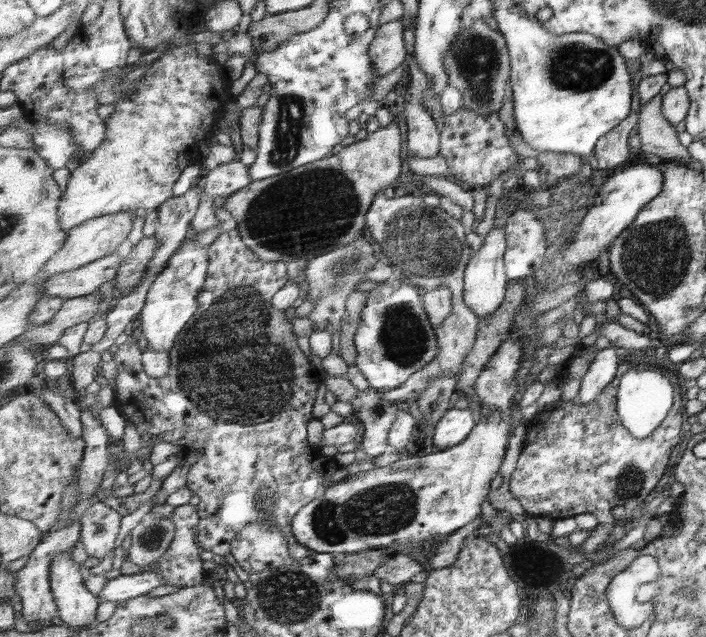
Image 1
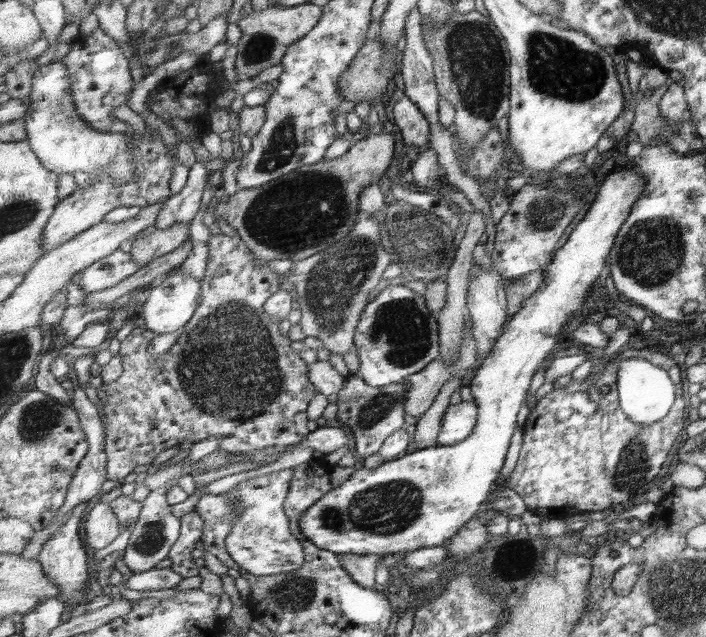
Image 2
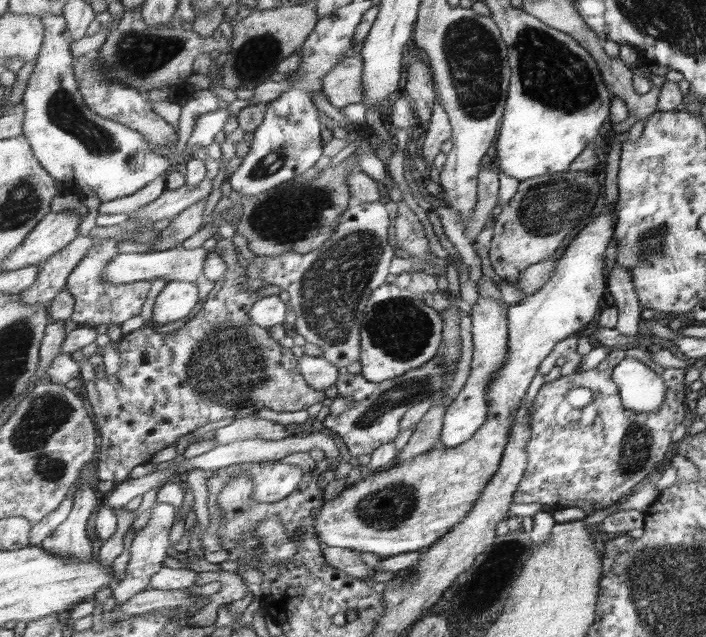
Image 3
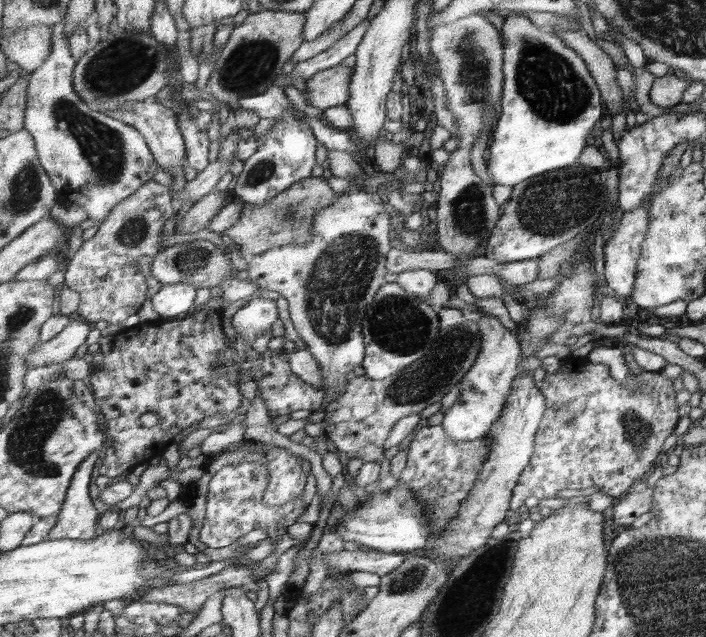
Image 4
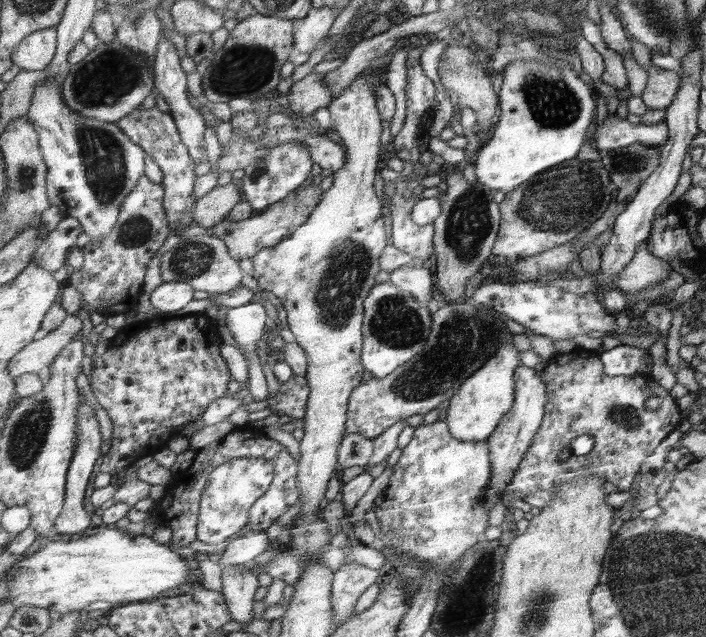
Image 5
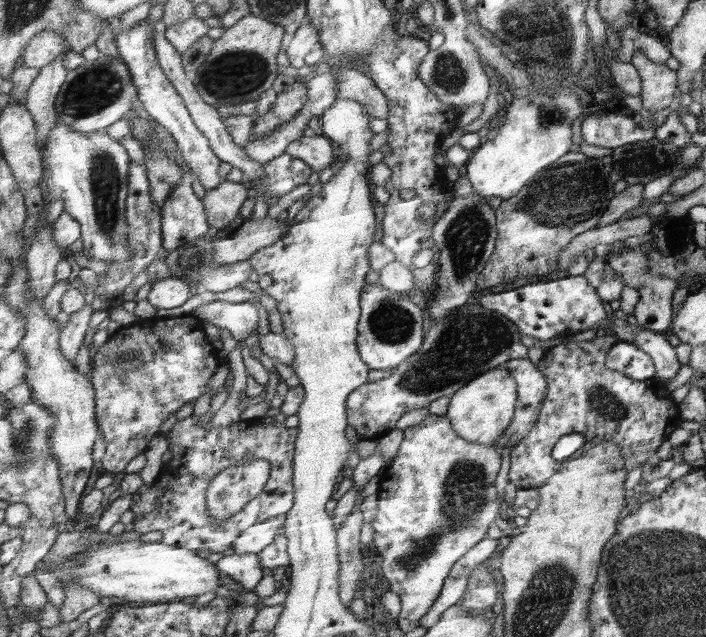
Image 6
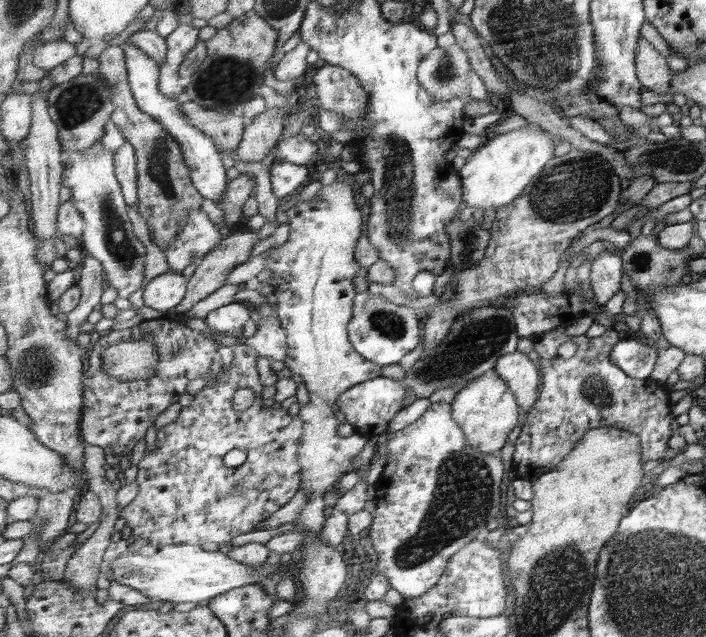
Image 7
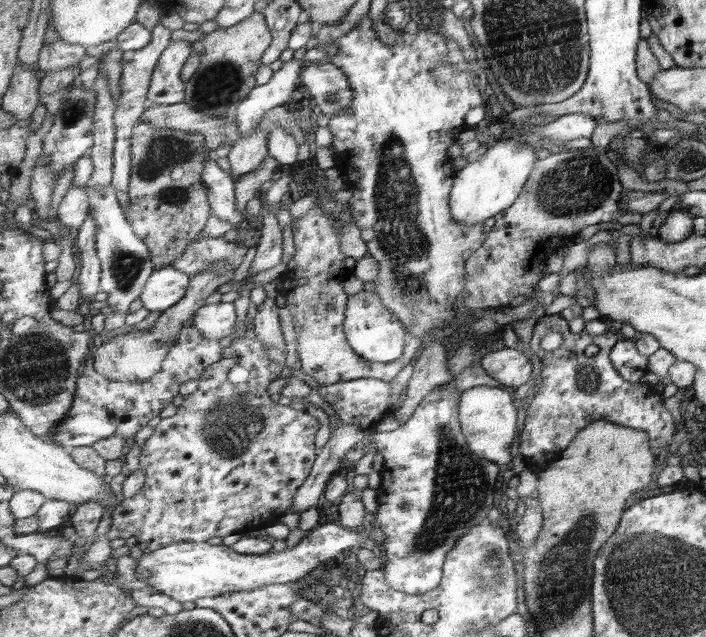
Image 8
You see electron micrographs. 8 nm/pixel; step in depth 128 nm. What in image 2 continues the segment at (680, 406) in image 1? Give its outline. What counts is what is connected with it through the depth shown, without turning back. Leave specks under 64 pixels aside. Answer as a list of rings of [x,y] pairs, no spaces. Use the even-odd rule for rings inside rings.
[[[653,345],[642,349],[635,349],[635,347],[632,347],[621,352],[615,360],[611,360],[603,372],[591,374],[587,380],[575,380],[575,378],[571,378],[570,382],[565,384],[563,388],[553,389],[551,392],[547,393],[531,409],[530,414],[523,424],[523,444],[520,449],[516,466],[511,473],[511,479],[509,479],[509,487],[517,491],[525,499],[528,510],[535,515],[538,515],[540,518],[558,519],[567,517],[574,512],[597,512],[607,510],[608,508],[611,508],[613,504],[621,506],[628,504],[630,502],[629,500],[633,500],[633,497],[637,492],[642,491],[645,487],[653,484],[653,482],[657,480],[657,474],[659,474],[661,468],[665,466],[665,462],[667,462],[667,458],[669,458],[669,454],[671,454],[671,448],[673,448],[675,440],[679,438],[679,432],[685,430],[685,420],[687,420],[687,413],[689,410],[687,406],[689,406],[689,403],[687,404],[687,400],[683,398],[683,372],[681,372],[681,369],[682,368],[677,364],[677,361],[674,360],[674,357],[664,349],[654,347]],[[631,357],[645,358],[648,359],[649,362],[653,362],[653,364],[660,365],[661,368],[664,368],[669,372],[673,381],[677,383],[677,398],[671,412],[669,412],[665,418],[659,420],[659,422],[651,424],[651,426],[641,426],[641,424],[633,422],[628,414],[625,414],[620,403],[620,396],[618,393],[619,364],[622,360],[625,360],[625,358]]]

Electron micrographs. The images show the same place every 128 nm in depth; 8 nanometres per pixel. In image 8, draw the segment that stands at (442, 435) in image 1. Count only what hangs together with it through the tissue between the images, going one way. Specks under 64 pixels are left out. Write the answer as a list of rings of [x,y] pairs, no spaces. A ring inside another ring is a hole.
[[[480,385],[462,392],[459,405],[460,422],[466,434],[470,449],[479,456],[491,459],[498,465],[512,466],[511,444],[517,438],[517,426],[521,423],[521,409],[515,406],[515,399],[509,390]]]

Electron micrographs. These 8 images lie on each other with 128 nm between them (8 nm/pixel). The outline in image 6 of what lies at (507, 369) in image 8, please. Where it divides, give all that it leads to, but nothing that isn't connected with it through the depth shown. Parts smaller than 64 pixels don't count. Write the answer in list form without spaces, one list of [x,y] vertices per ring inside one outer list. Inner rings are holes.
[[[529,358],[511,360],[505,363],[505,366],[517,381],[519,402],[511,425],[497,441],[499,450],[505,446],[510,446],[512,449],[533,430],[548,392],[546,375]]]

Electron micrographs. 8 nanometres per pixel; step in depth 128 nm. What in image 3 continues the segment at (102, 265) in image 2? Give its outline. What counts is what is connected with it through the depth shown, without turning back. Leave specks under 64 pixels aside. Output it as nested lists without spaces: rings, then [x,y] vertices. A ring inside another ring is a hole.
[[[180,245],[173,250],[163,250],[163,252],[146,252],[146,253],[119,253],[111,263],[105,267],[105,273],[101,278],[107,284],[131,284],[133,282],[152,281],[157,278],[163,278],[167,282],[171,281],[189,281],[197,282],[203,274],[203,266],[205,266],[205,256],[211,256],[205,248],[183,248]]]

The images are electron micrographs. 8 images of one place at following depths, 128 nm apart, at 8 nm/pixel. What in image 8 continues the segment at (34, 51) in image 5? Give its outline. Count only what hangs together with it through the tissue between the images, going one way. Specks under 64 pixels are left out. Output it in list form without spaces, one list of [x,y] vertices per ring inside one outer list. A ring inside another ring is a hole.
[[[57,41],[42,49],[37,66],[45,73],[78,66],[81,60],[85,58],[85,52],[87,52],[85,49],[85,47],[77,44]]]

